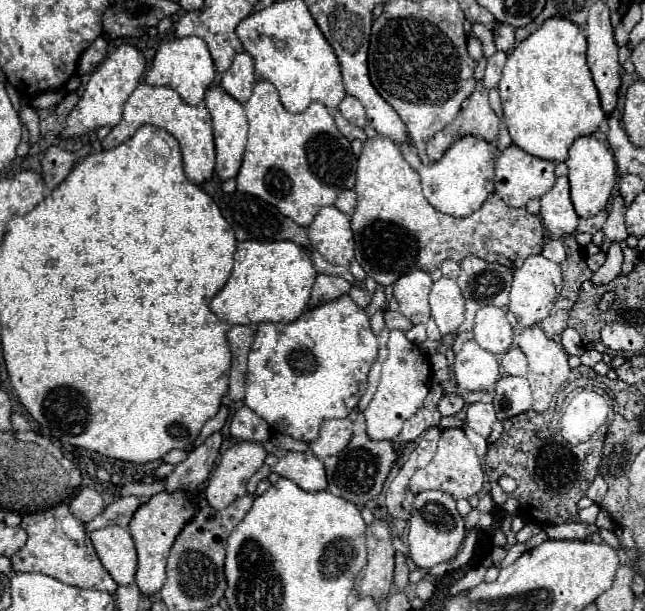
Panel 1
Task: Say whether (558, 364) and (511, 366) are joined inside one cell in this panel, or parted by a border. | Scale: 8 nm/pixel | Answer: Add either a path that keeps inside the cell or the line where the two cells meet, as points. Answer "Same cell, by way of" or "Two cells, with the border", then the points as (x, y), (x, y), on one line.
Two cells, with the border (522, 329), (520, 336), (518, 336), (518, 346), (520, 346), (520, 350), (528, 358), (528, 374), (526, 374), (526, 378)

